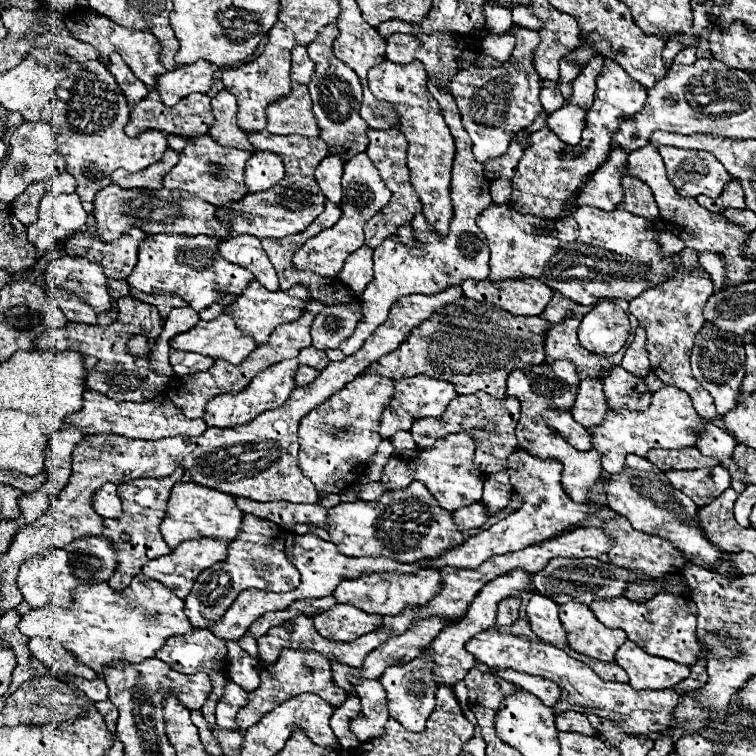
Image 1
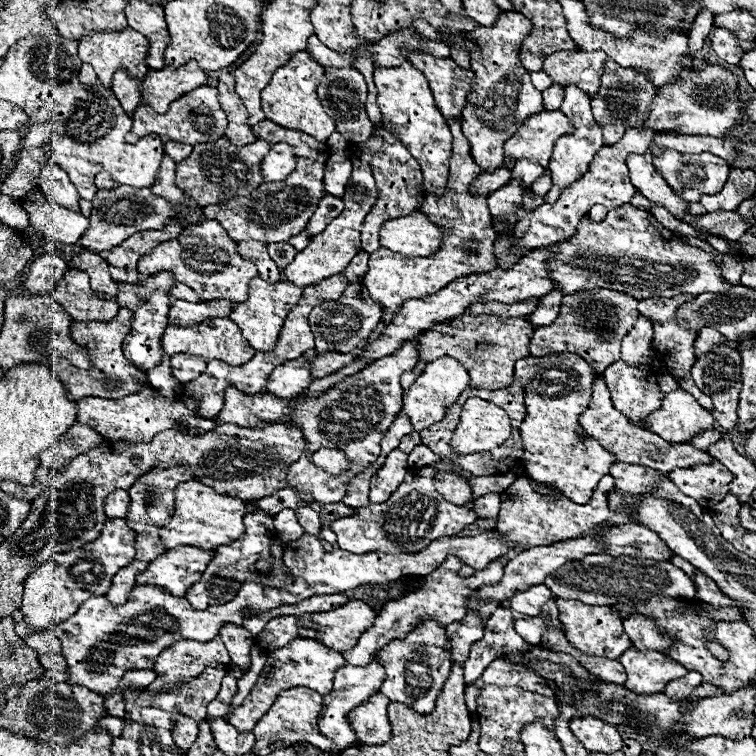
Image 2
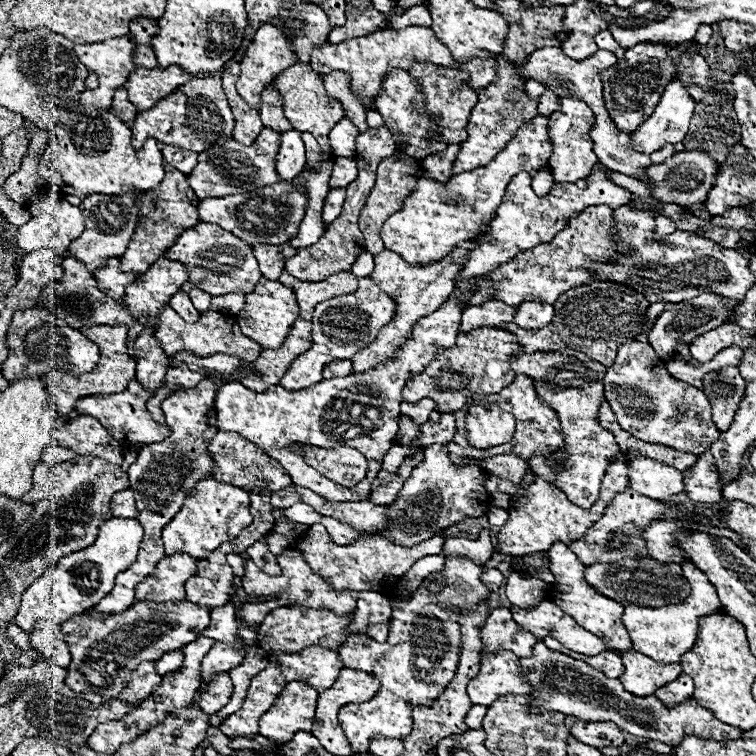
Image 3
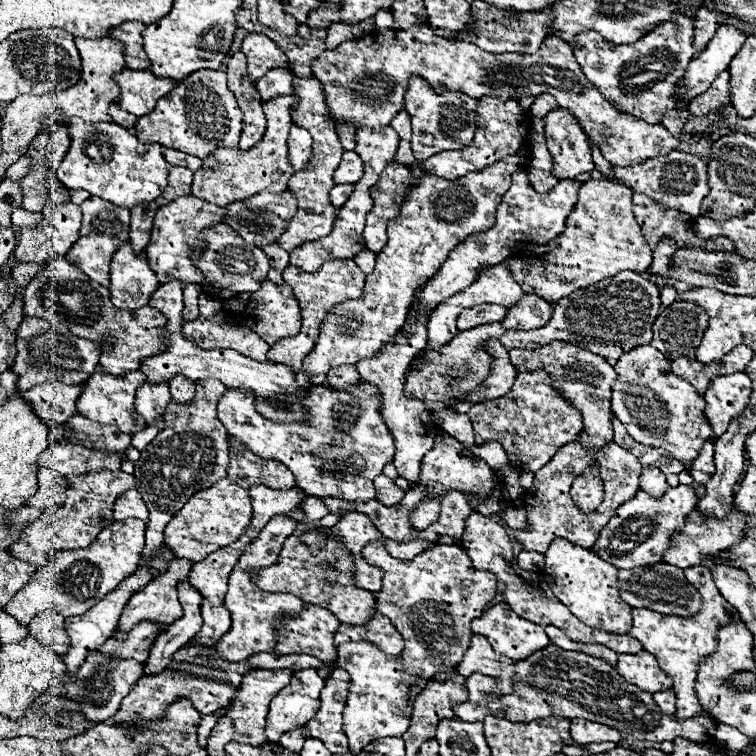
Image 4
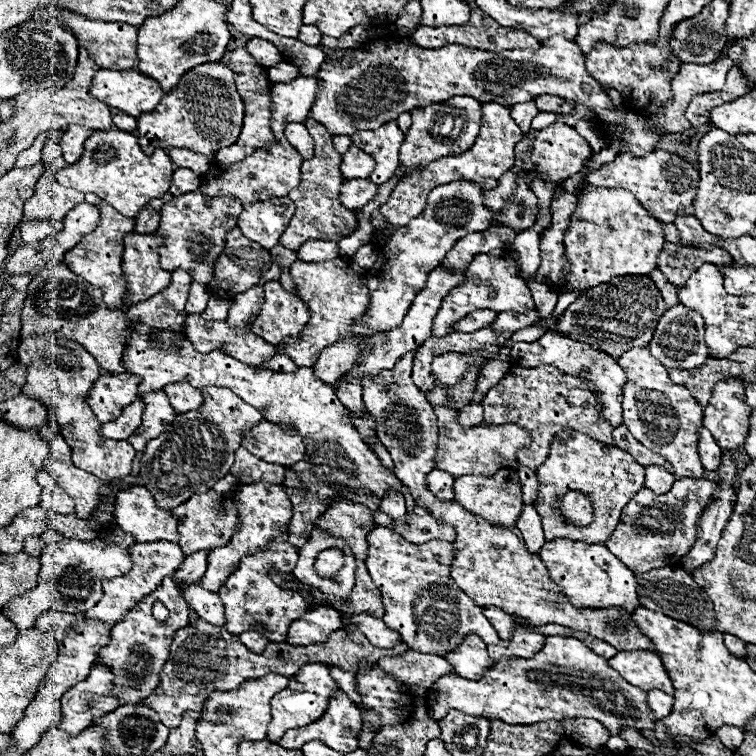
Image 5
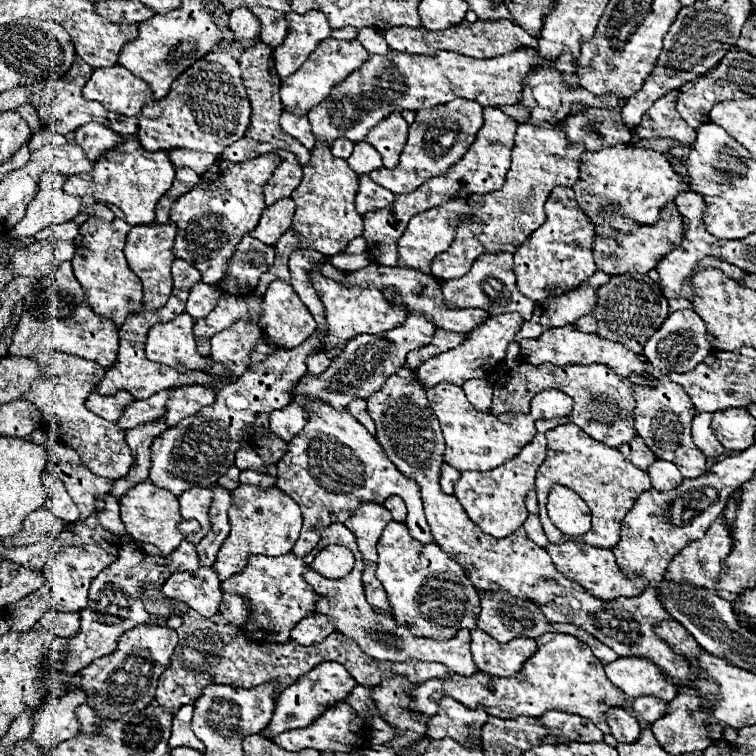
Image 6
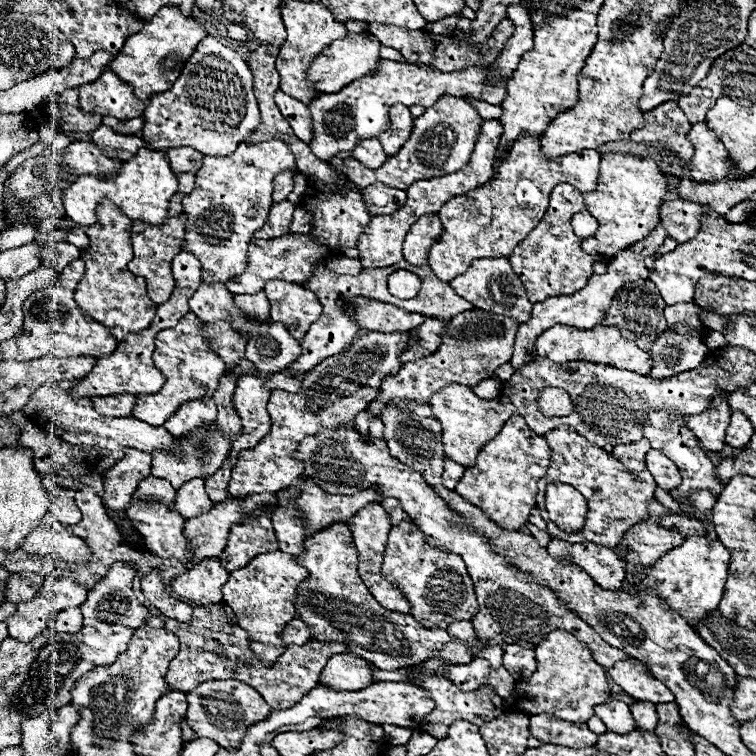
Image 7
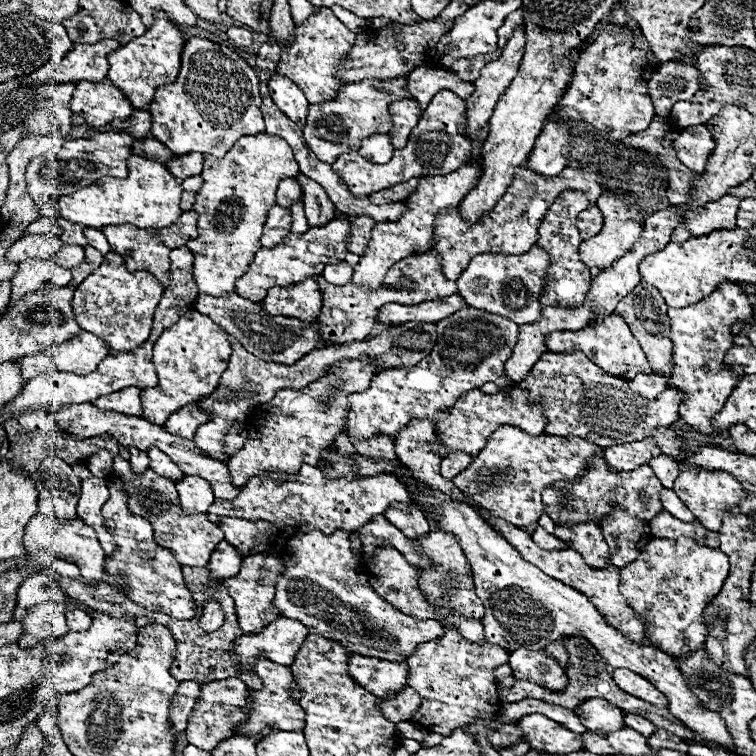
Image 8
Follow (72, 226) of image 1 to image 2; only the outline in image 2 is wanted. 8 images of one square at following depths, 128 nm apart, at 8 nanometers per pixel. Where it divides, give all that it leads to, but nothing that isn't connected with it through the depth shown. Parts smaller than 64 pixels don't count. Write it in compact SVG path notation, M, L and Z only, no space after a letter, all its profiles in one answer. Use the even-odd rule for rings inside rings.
M50 158L40 172L40 188L58 206L80 212L80 208L78 208L80 196L78 196L74 184L68 180L66 172L62 172L62 168L58 168L58 162L54 158Z

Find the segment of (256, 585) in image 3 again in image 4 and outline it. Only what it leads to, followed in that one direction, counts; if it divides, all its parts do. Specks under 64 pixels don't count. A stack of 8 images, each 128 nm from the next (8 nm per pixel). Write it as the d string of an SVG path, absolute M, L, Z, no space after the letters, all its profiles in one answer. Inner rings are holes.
M318 526L314 530L302 532L300 536L290 536L280 552L278 564L260 570L254 576L254 582L268 592L286 592L296 594L308 604L322 606L330 610L340 622L346 624L366 624L376 612L374 592L366 592L364 588L354 586L354 556L344 548L340 540L328 534L328 528ZM328 562L336 562L336 572L328 570Z

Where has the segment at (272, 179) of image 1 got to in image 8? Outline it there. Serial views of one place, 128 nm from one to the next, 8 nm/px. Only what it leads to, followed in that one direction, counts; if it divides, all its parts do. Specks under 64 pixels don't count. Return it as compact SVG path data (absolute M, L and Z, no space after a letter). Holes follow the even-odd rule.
M276 74L270 76L268 90L270 90L270 98L274 100L274 104L290 120L294 120L300 128L304 128L306 112L308 112L308 102L306 102L302 90L294 82L286 80L284 76L276 76Z

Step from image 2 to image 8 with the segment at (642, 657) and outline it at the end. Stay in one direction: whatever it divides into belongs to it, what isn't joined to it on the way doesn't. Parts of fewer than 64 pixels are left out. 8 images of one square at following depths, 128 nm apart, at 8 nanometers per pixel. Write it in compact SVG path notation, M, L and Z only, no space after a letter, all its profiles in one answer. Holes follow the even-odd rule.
M616 668L612 672L612 678L614 678L614 682L618 684L620 690L628 692L634 698L650 702L656 708L666 708L668 706L666 696L654 684L650 684L646 678L642 678L640 674L636 674L628 668Z

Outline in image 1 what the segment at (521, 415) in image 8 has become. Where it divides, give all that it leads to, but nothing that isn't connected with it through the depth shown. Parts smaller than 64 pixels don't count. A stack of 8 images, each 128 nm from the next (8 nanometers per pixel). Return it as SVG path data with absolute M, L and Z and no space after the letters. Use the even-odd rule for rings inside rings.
M414 480L408 488L386 492L374 502L358 500L330 508L330 542L346 556L390 556L414 562L462 544L464 534L456 528L454 514L440 508L428 488Z

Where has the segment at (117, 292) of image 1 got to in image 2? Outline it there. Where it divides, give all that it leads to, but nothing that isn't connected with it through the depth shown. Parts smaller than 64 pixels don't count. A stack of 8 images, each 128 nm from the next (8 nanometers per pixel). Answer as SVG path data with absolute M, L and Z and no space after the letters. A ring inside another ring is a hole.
M158 272L150 278L146 278L142 284L118 284L116 300L120 308L128 308L134 312L132 316L132 332L124 340L124 356L142 372L148 372L156 368L162 362L162 332L168 324L168 302L170 302L170 288L176 284L174 276L170 272Z

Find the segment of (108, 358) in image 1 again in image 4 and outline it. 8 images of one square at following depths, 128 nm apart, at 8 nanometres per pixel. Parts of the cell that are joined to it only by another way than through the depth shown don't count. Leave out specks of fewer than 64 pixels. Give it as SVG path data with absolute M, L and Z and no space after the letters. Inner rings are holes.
M50 380L46 384L34 386L22 394L40 420L68 420L76 414L76 400L82 386L66 386L62 382Z

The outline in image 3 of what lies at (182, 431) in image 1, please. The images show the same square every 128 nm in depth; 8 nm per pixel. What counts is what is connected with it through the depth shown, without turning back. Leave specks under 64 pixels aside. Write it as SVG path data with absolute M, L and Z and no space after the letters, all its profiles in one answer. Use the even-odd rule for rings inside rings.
M130 380L128 388L124 392L118 394L94 394L94 396L86 396L76 400L76 412L80 416L92 416L96 420L100 420L100 424L120 442L124 442L124 446L132 446L136 442L142 444L150 444L150 442L160 442L164 440L170 430L166 424L156 424L150 418L150 412L146 410L146 402L152 398L150 392L146 392L138 380Z

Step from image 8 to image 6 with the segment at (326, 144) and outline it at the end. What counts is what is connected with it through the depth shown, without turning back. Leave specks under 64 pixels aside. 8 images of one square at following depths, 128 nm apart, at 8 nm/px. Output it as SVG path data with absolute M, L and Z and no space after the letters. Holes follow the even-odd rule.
M520 48L506 56L490 60L474 60L456 52L438 52L436 56L408 56L404 52L390 50L388 56L370 54L366 64L350 74L346 80L334 86L330 96L308 110L312 132L316 140L334 144L338 138L346 138L354 144L366 138L370 128L378 126L394 110L422 110L446 104L454 98L474 100L486 106L518 104L522 92L522 78L538 64L534 48Z

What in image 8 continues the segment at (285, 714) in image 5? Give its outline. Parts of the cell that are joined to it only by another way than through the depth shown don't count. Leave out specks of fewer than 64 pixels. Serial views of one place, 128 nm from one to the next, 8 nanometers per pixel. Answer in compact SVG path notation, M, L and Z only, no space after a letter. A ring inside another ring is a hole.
M356 654L350 658L350 676L354 676L354 680L362 684L368 692L374 692L374 696L386 698L406 688L408 664L406 660L390 662Z

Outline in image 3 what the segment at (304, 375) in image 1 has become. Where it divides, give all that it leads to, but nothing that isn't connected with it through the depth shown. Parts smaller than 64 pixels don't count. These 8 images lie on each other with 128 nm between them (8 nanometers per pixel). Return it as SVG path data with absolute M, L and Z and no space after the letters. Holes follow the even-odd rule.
M334 360L326 364L322 370L324 378L338 378L338 376L350 376L352 374L352 362L350 360Z

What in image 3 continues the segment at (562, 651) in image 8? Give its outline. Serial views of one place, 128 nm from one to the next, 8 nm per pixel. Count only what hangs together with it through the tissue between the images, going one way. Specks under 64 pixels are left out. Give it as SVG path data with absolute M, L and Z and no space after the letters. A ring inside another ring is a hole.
M542 642L534 646L530 658L520 658L520 666L528 682L534 686L530 692L530 712L562 712L590 722L614 722L620 730L626 730L638 738L658 740L664 744L678 744L682 736L706 736L706 740L738 740L740 728L722 724L714 714L692 698L684 700L676 708L666 708L656 696L634 696L626 692L618 678L608 678L602 670L590 668L582 660L574 660L562 652L550 650ZM480 704L472 706L470 712L468 712L466 718L464 718L464 720L466 720L466 726L480 730L480 728L482 728L482 720L484 720L484 716L486 716L486 710L488 710L488 708L486 708L486 706L480 706Z

